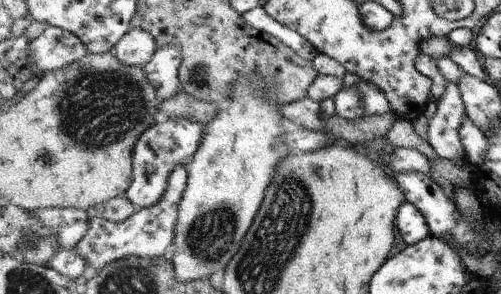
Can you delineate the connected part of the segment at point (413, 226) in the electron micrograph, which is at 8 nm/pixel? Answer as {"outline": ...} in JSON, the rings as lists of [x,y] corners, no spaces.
{"outline":[[[405,202],[396,214],[396,224],[399,234],[406,245],[417,245],[430,236],[428,222],[421,215],[419,208],[412,203]]]}

